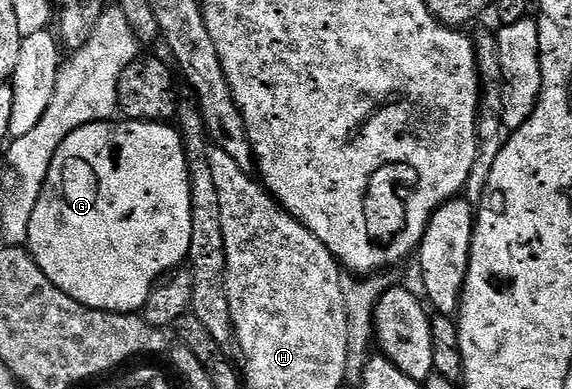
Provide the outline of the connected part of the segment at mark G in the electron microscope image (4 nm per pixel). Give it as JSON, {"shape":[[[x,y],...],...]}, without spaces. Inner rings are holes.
{"shape":[[[132,119],[116,122],[105,121],[79,127],[74,129],[74,133],[70,133],[70,137],[66,137],[66,141],[62,141],[62,145],[58,145],[44,187],[34,205],[34,213],[30,217],[26,247],[33,261],[41,267],[42,273],[49,278],[49,281],[62,293],[80,302],[82,306],[92,310],[136,313],[143,308],[146,297],[150,297],[153,287],[169,273],[177,270],[188,257],[192,232],[188,154],[184,151],[184,141],[180,138],[179,130],[167,122],[144,122]]]}

